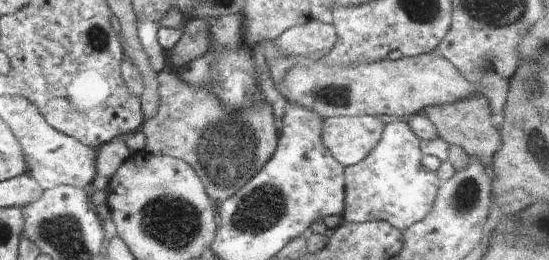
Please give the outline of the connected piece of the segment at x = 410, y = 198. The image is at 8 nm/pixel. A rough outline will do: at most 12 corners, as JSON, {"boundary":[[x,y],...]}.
{"boundary":[[405,119],[344,168],[347,222],[403,231],[441,180]]}

